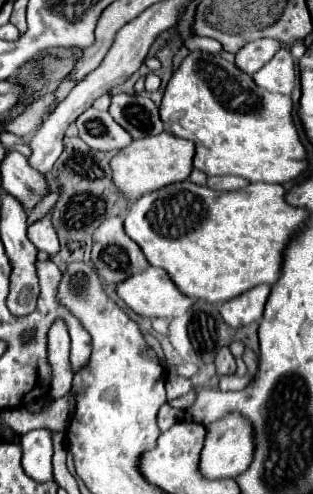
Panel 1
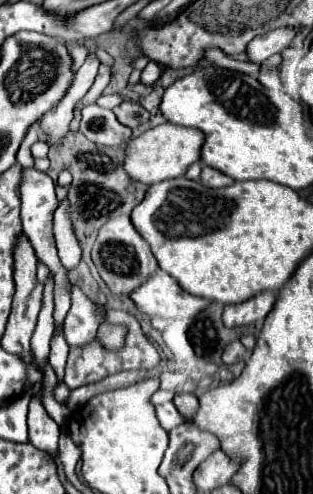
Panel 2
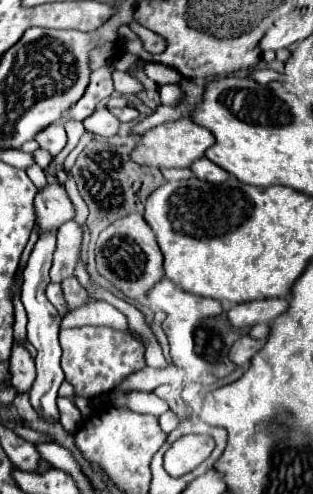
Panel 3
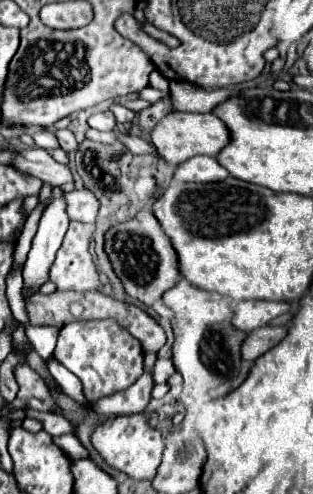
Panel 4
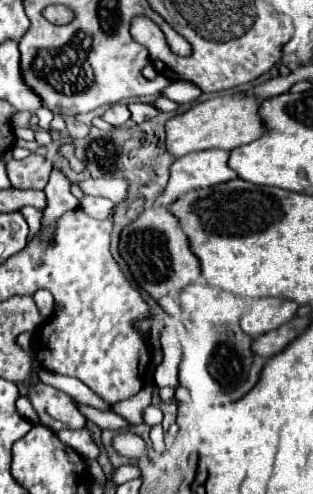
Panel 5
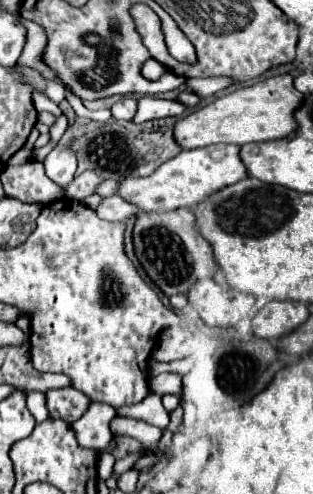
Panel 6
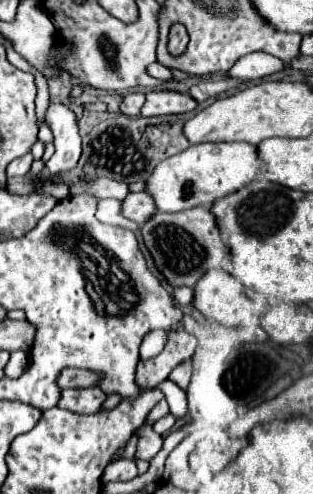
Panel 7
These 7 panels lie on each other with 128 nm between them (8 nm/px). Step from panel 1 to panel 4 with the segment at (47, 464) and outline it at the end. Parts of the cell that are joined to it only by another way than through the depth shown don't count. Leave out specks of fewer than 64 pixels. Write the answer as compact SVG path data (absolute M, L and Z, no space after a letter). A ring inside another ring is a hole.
M52 188L52 202L46 206L38 232L32 240L32 248L28 252L28 260L24 264L24 284L32 292L38 292L38 288L48 280L48 268L52 266L52 260L62 244L62 238L68 230L68 214L66 214L66 202L64 192L60 188Z

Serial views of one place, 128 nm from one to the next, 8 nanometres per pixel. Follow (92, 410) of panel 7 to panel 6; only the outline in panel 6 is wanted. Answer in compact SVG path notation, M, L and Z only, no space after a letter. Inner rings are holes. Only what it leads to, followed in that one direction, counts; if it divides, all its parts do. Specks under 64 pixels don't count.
M72 386L46 392L46 404L48 404L50 416L72 420L70 424L74 424L74 420L80 418L88 410L90 402L92 400L86 394L82 394L80 390Z

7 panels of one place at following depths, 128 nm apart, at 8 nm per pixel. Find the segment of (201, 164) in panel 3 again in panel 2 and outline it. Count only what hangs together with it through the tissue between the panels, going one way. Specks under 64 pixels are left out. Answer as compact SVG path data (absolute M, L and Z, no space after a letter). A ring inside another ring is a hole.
M202 166L200 180L202 180L202 184L208 184L208 188L224 188L224 186L234 184L234 180L230 176L226 176L226 174L218 172L216 168L210 168L210 166Z

